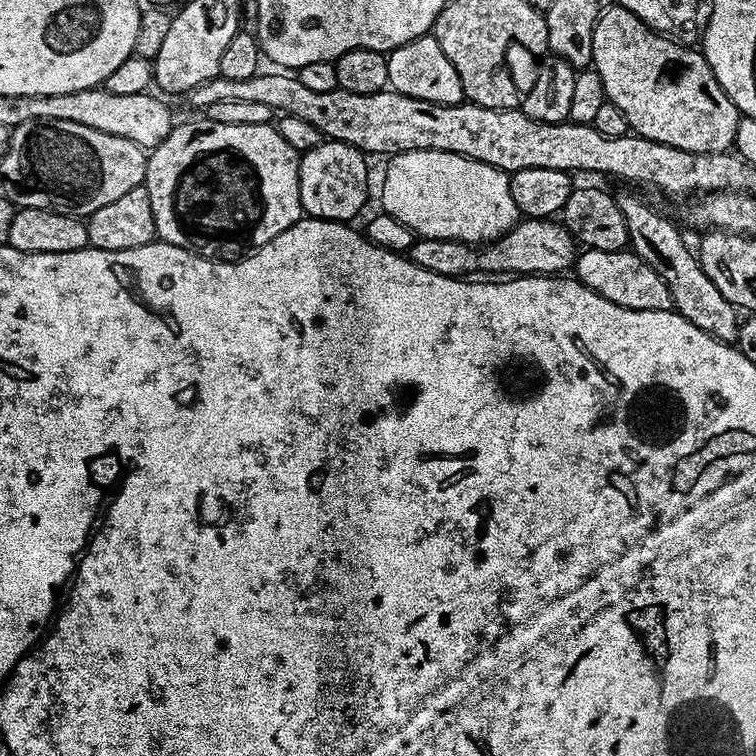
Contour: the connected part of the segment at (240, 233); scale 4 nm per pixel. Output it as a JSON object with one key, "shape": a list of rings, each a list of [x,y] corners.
{"shape":[[[201,118],[201,120],[192,120],[189,124],[177,123],[173,127],[172,132],[157,148],[151,149],[147,153],[148,165],[146,166],[146,174],[144,175],[143,188],[150,194],[150,206],[154,210],[154,226],[156,227],[157,237],[165,244],[173,244],[179,248],[186,248],[196,253],[198,256],[207,257],[209,260],[226,260],[233,261],[241,259],[242,254],[247,254],[255,249],[266,246],[266,242],[270,242],[274,238],[278,238],[278,234],[282,234],[286,230],[290,230],[290,226],[294,226],[302,218],[304,207],[300,201],[300,187],[298,186],[298,170],[300,169],[300,157],[301,153],[294,150],[294,146],[290,146],[290,142],[286,142],[286,138],[282,138],[282,134],[278,134],[278,130],[271,123],[259,124],[258,126],[226,126],[226,122],[214,122],[207,118]]]}

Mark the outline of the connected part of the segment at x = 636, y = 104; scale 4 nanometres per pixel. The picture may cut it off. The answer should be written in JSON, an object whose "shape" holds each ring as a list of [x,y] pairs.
{"shape":[[[619,6],[605,9],[594,26],[591,67],[602,78],[602,86],[608,95],[607,103],[622,110],[629,129],[637,136],[687,152],[727,152],[736,143],[742,113],[736,109],[726,90],[722,90],[718,78],[714,78],[714,70],[710,70],[703,51],[696,49],[695,52],[672,39],[676,38],[657,32],[630,10]]]}

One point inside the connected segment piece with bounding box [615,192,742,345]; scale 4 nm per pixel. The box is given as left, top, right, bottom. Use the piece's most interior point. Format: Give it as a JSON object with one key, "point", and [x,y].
{"point":[654,237]}

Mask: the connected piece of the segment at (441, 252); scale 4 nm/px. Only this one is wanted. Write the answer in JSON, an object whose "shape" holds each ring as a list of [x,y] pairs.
{"shape":[[[524,218],[517,222],[506,235],[499,236],[496,240],[490,240],[487,244],[477,246],[461,240],[443,240],[442,238],[421,236],[416,239],[414,246],[410,246],[406,255],[415,264],[422,266],[422,270],[434,270],[434,274],[446,274],[461,278],[472,278],[477,274],[496,274],[492,272],[504,272],[500,274],[560,274],[565,271],[563,268],[571,269],[573,267],[578,255],[578,244],[559,219],[530,220]]]}

